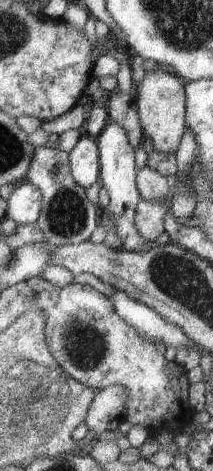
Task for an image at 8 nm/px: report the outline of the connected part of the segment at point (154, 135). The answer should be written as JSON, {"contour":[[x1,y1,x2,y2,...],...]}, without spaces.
{"contour":[[162,70,148,71,142,84,139,84,136,97,139,117,146,137,156,150,176,153,184,133,187,131,187,84,189,80]]}

